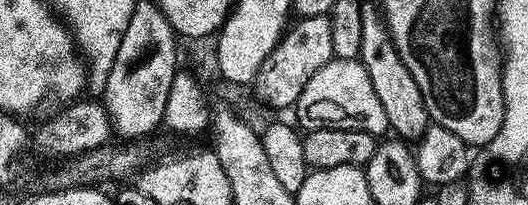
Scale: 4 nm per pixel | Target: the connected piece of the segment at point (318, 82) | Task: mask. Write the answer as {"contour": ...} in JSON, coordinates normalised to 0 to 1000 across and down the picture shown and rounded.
{"contour":[[[631,278],[608,337],[600,337],[600,356],[585,376],[585,415],[570,434],[570,473],[557,512],[555,556],[561,580],[557,595],[576,644],[600,629],[653,629],[725,668],[737,639],[729,532],[714,454],[706,454],[706,395],[699,395],[699,356],[680,288]]]}

